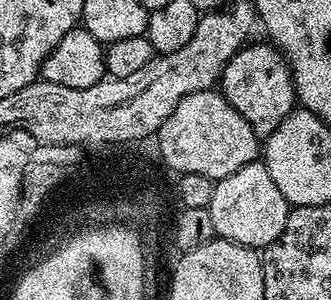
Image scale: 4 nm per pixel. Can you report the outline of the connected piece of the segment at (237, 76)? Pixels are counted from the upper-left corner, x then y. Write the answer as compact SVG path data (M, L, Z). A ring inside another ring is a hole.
M249 42L240 48L226 62L224 73L220 75L218 90L250 122L257 138L268 136L274 130L278 130L278 122L286 118L292 109L297 107L296 87L292 81L292 71L288 69L288 61L280 53L279 48L271 43L255 44Z

